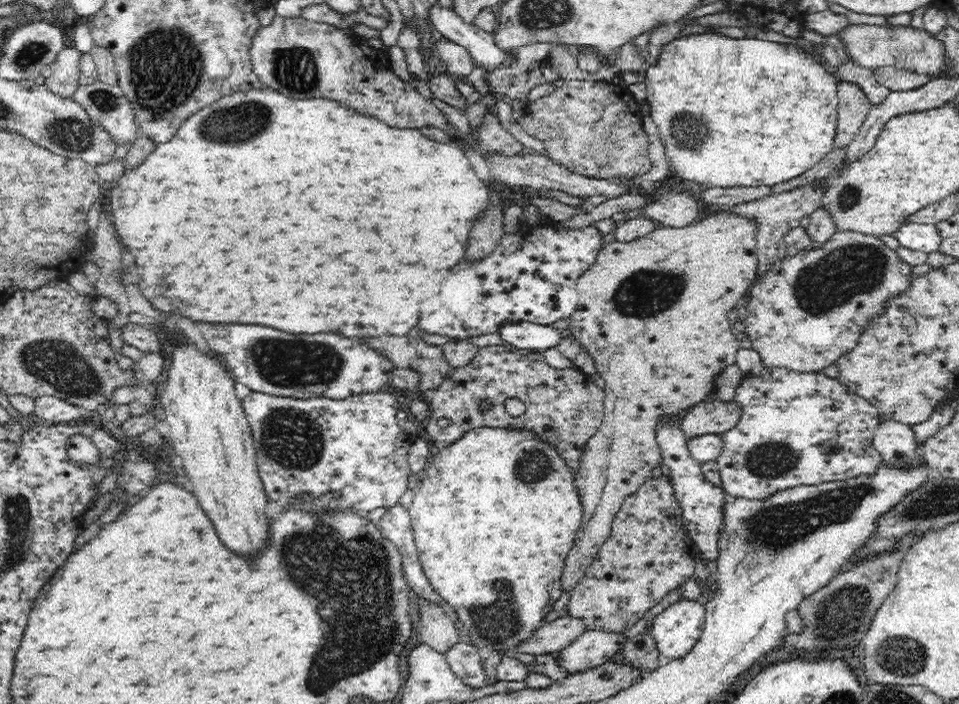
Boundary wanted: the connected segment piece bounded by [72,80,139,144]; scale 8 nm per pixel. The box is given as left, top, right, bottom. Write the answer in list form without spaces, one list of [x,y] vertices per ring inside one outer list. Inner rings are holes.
[[[96,80],[92,84],[78,85],[72,99],[85,107],[94,121],[105,126],[117,138],[118,144],[133,142],[139,133],[133,106],[119,85],[107,85],[100,80]]]

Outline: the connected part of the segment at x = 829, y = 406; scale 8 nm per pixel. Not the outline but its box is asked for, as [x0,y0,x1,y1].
[716,365,885,500]

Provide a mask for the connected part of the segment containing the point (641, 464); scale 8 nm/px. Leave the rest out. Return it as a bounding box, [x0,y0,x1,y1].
[562,206,760,590]

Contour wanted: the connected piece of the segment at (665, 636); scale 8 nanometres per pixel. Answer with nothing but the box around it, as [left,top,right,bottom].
[651,597,705,658]

